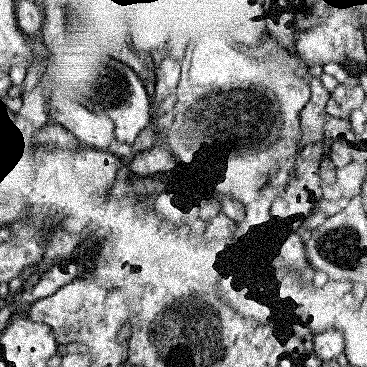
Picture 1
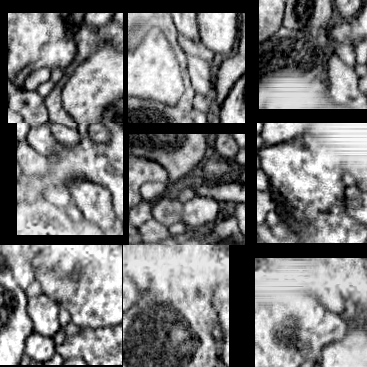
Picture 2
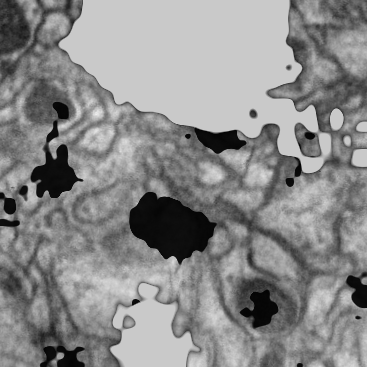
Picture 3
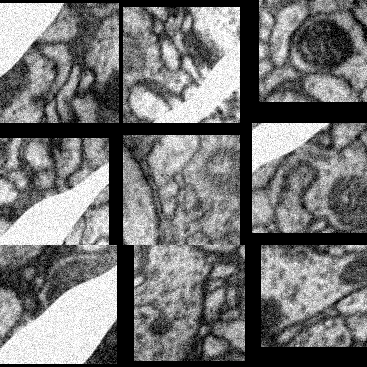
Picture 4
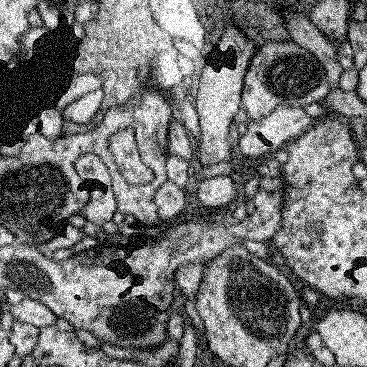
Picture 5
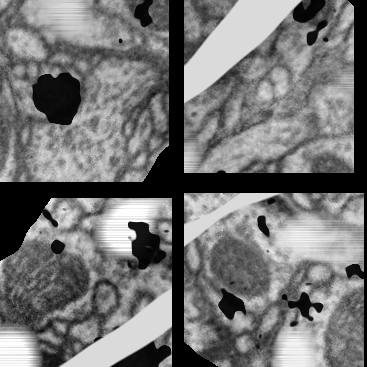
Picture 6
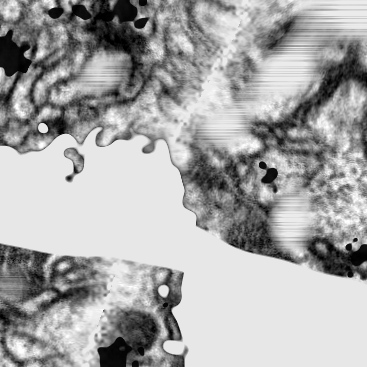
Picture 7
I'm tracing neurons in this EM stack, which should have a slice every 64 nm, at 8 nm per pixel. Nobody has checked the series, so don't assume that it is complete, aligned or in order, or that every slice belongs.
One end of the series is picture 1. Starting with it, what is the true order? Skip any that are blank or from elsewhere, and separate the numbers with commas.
1, 2, 3, 4, 5, 6, 7

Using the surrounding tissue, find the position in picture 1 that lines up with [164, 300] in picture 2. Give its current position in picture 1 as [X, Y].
[187, 296]

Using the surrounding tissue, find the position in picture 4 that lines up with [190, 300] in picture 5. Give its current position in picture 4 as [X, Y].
[65, 75]

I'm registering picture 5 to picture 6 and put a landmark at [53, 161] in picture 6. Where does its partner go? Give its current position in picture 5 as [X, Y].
[316, 254]

